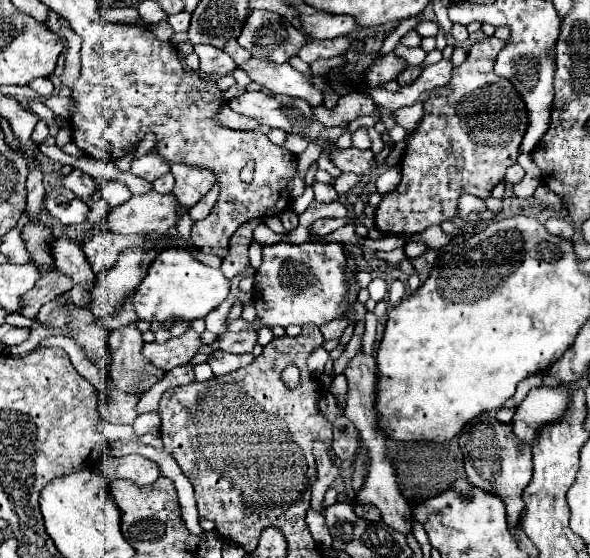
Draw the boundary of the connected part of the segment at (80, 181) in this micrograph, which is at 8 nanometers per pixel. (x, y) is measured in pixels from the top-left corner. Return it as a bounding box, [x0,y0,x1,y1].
[62,169,98,199]

